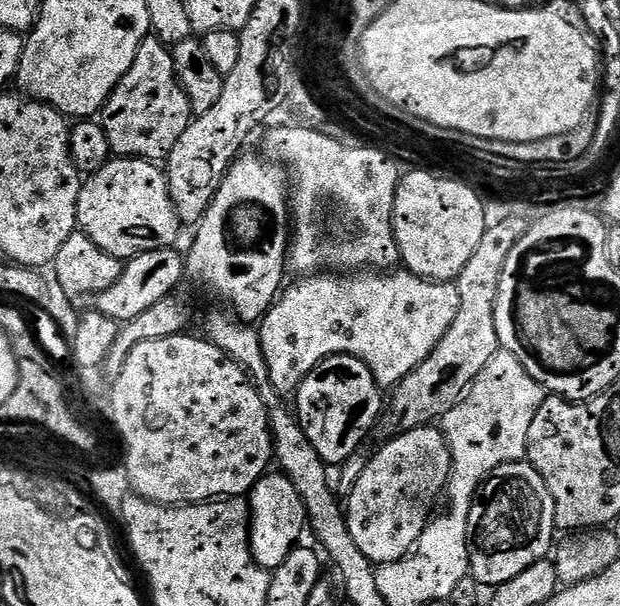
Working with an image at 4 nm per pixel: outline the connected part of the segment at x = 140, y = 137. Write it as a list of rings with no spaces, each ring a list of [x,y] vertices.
[[[149,34],[137,50],[133,66],[129,66],[125,78],[117,82],[101,113],[101,123],[112,153],[119,158],[134,156],[152,162],[162,161],[173,146],[177,146],[177,138],[185,134],[192,119],[189,98],[175,77],[171,48],[155,34]]]

